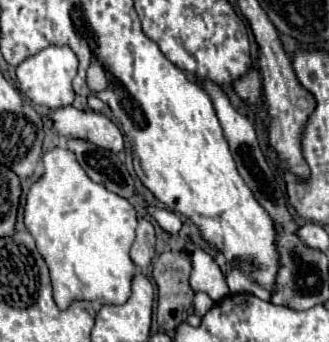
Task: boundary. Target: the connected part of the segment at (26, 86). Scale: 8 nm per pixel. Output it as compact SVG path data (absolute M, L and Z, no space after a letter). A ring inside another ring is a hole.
M47 46L45 50L37 52L33 58L27 58L17 66L17 80L19 80L19 90L27 100L33 104L45 106L45 108L63 108L71 106L75 100L75 90L73 90L73 78L77 76L77 56L69 46Z

